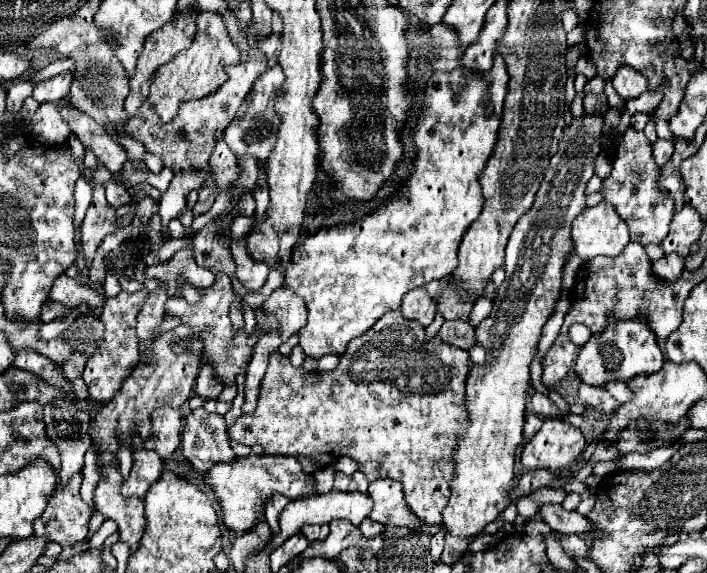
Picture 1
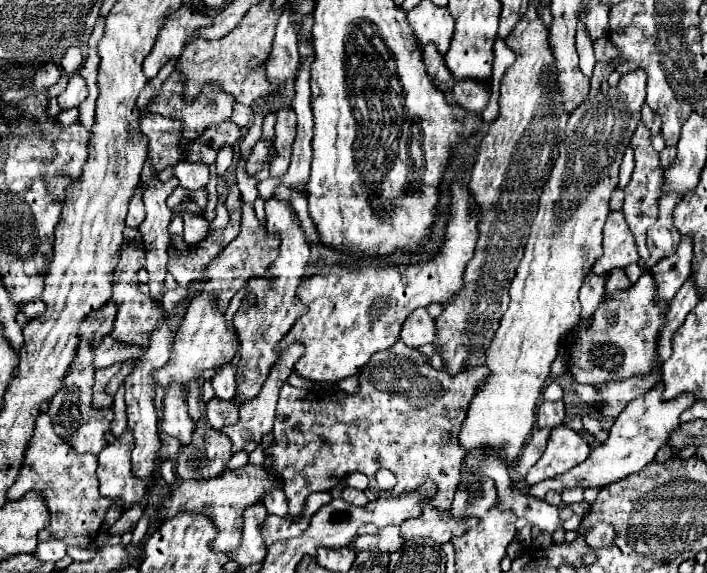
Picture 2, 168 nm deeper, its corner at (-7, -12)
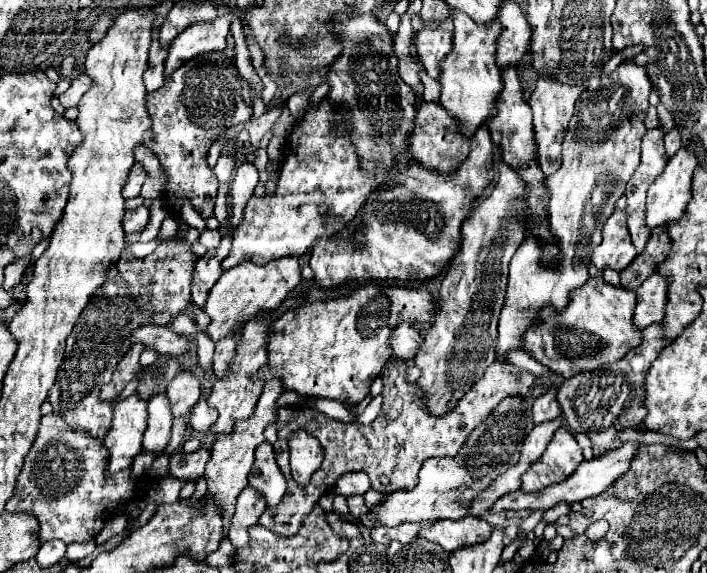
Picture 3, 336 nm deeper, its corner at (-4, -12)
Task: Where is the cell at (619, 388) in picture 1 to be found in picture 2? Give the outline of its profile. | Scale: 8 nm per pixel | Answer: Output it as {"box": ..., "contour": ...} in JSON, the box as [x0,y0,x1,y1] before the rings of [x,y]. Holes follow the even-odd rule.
{"box":[573,382,597,402],"contour":[[[573,382],[573,390],[575,394],[583,400],[583,402],[595,402],[597,400],[597,392],[591,384],[579,384],[579,382]]]}

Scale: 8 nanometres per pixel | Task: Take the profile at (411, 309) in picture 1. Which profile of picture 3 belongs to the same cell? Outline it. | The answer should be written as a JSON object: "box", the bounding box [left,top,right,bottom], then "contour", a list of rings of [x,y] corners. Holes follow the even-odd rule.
{"box":[390,324,424,360],"contour":[[[400,324],[398,328],[394,328],[392,336],[390,336],[390,346],[394,350],[396,358],[404,358],[410,360],[416,356],[416,352],[420,350],[420,344],[424,342],[420,330],[414,328],[414,324]]]}

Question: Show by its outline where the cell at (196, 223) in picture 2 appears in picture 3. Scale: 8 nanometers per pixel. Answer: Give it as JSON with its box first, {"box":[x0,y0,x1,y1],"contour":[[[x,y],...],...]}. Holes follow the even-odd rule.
{"box":[199,228,220,250],"contour":[[[206,228],[200,233],[199,243],[208,248],[208,250],[214,248],[214,246],[218,246],[220,244],[220,232]]]}

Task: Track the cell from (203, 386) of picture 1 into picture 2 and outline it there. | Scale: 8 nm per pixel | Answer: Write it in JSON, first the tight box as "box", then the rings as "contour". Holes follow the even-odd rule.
{"box":[211,362,235,400],"contour":[[[229,362],[217,368],[217,374],[211,378],[211,384],[215,388],[217,398],[221,400],[231,400],[235,396],[235,366]]]}

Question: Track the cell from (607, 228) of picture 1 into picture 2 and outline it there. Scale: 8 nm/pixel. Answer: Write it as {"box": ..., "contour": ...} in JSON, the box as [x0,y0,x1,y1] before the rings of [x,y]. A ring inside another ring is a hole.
{"box":[595,210,639,274],"contour":[[[613,210],[605,222],[605,238],[603,238],[603,256],[595,262],[595,274],[607,274],[613,268],[625,268],[639,260],[637,244],[633,240],[631,230],[625,224],[623,212]]]}

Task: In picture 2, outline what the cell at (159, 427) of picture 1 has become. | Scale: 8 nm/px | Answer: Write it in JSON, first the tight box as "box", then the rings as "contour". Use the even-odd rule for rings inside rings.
{"box":[159,384,193,444],"contour":[[[171,384],[171,388],[165,390],[163,420],[159,422],[159,426],[169,436],[175,436],[181,444],[191,442],[193,422],[187,414],[187,400],[185,400],[183,388],[179,384]]]}

